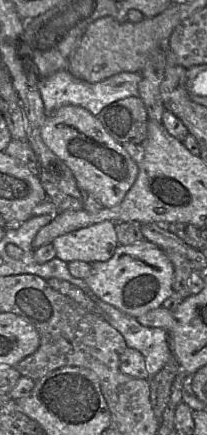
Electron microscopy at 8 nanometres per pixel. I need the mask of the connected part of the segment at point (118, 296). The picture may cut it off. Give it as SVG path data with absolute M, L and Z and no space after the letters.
M144 240L133 245L119 244L108 261L91 264L84 281L102 301L137 318L163 305L174 292L173 278L174 266L164 250Z

